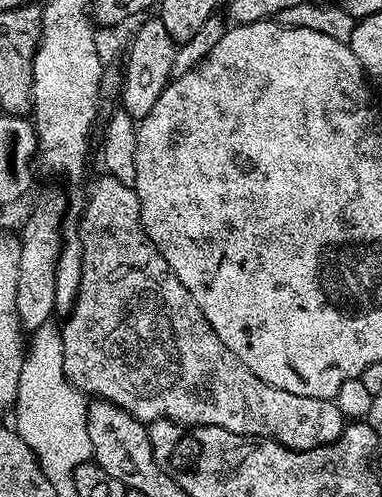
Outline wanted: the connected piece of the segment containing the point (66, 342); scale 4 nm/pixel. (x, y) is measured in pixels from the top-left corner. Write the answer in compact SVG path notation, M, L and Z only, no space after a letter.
M108 174L102 175L97 189L90 194L89 201L85 204L85 213L81 216L81 224L79 223L79 235L83 246L83 276L79 278L79 294L73 304L73 309L67 313L66 320L69 321L63 324L61 337L63 338L63 368L67 378L80 392L84 392L86 397L110 400L115 406L119 406L124 412L129 412L142 422L166 419L174 420L175 423L182 426L196 426L198 428L219 426L223 430L231 430L240 436L274 440L285 448L300 452L333 444L335 438L339 438L339 434L345 429L347 417L341 413L337 402L323 398L303 398L303 394L287 394L287 390L279 390L275 386L255 378L255 374L251 374L251 370L247 370L247 366L243 366L243 362L239 362L239 358L235 358L235 354L231 354L231 350L227 350L227 346L223 346L219 334L215 334L215 330L211 330L207 318L203 318L203 310L199 310L199 306L195 306L195 298L191 298L191 294L187 294L187 286L183 286L183 282L179 282L179 278L175 278L171 266L167 266L163 254L159 254L159 250L151 242L149 235L145 233L145 228L141 224L139 198L133 187L122 184Z

